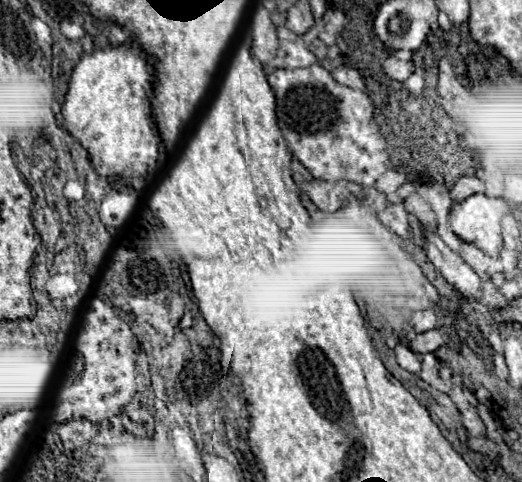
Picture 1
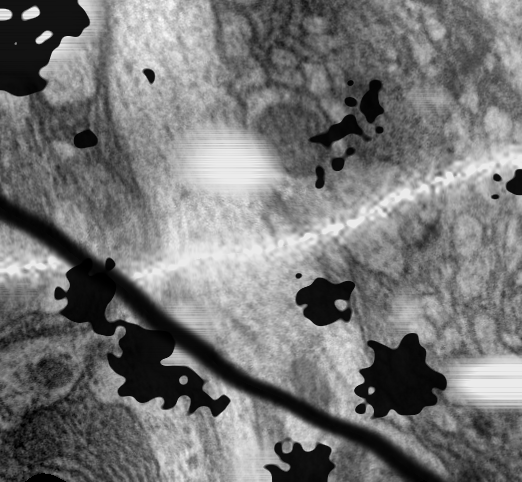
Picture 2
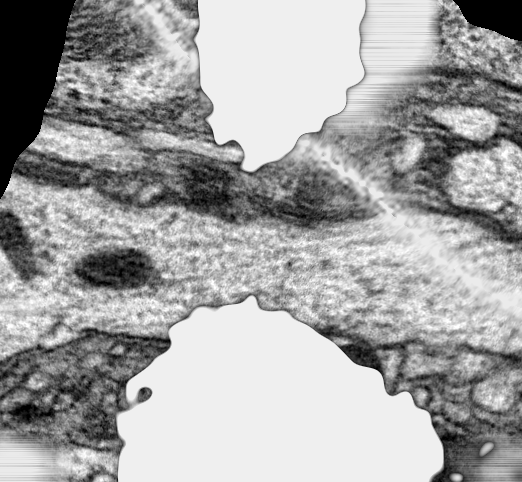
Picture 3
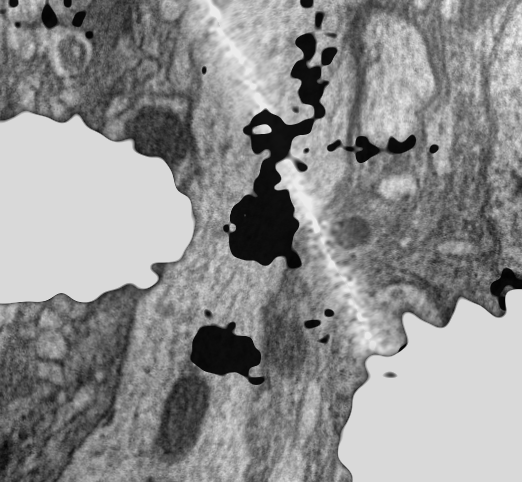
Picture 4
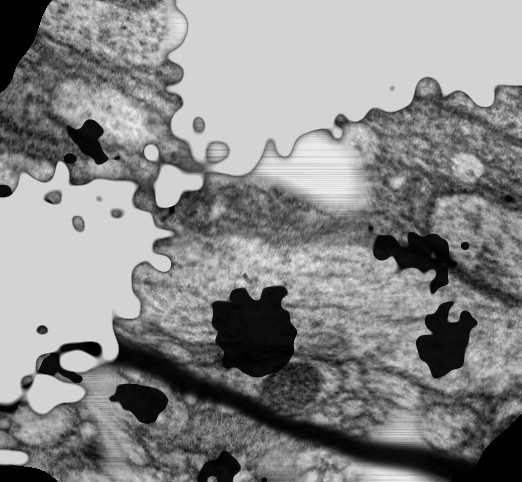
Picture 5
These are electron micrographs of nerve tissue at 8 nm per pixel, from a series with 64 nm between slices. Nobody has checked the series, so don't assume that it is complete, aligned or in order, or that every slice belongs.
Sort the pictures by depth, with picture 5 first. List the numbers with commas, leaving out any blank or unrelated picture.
5, 2, 3, 4, 1

